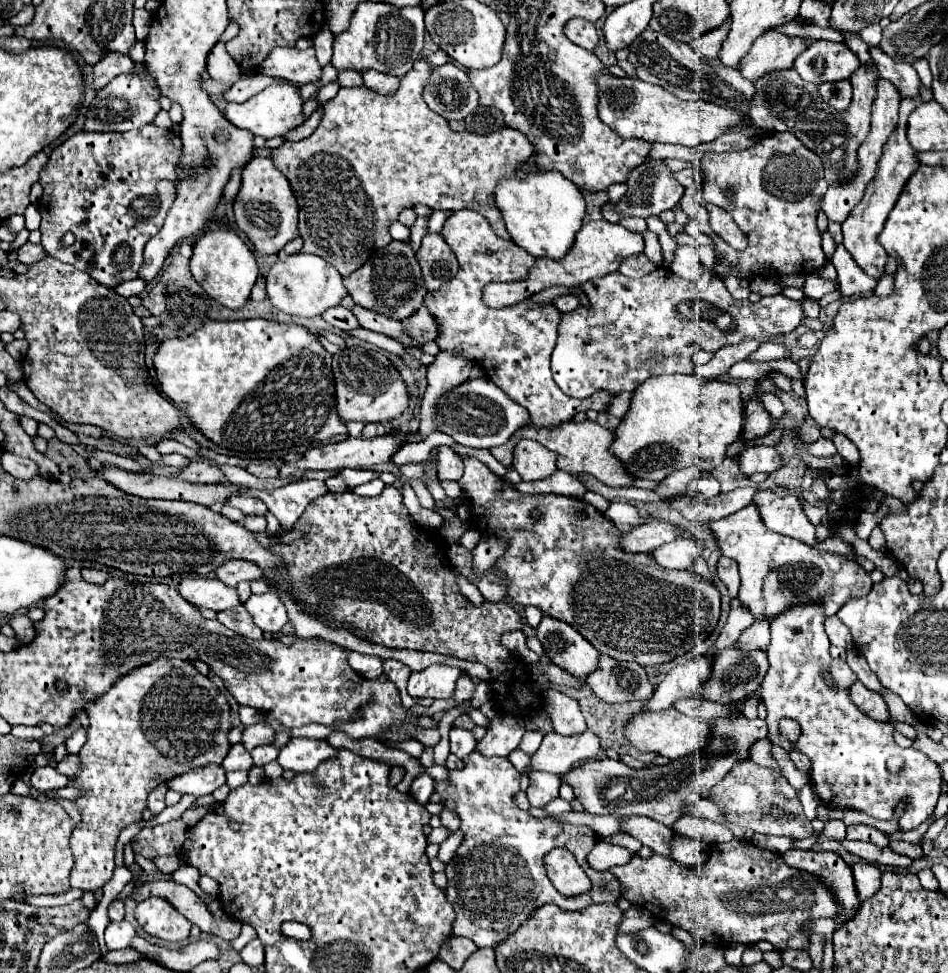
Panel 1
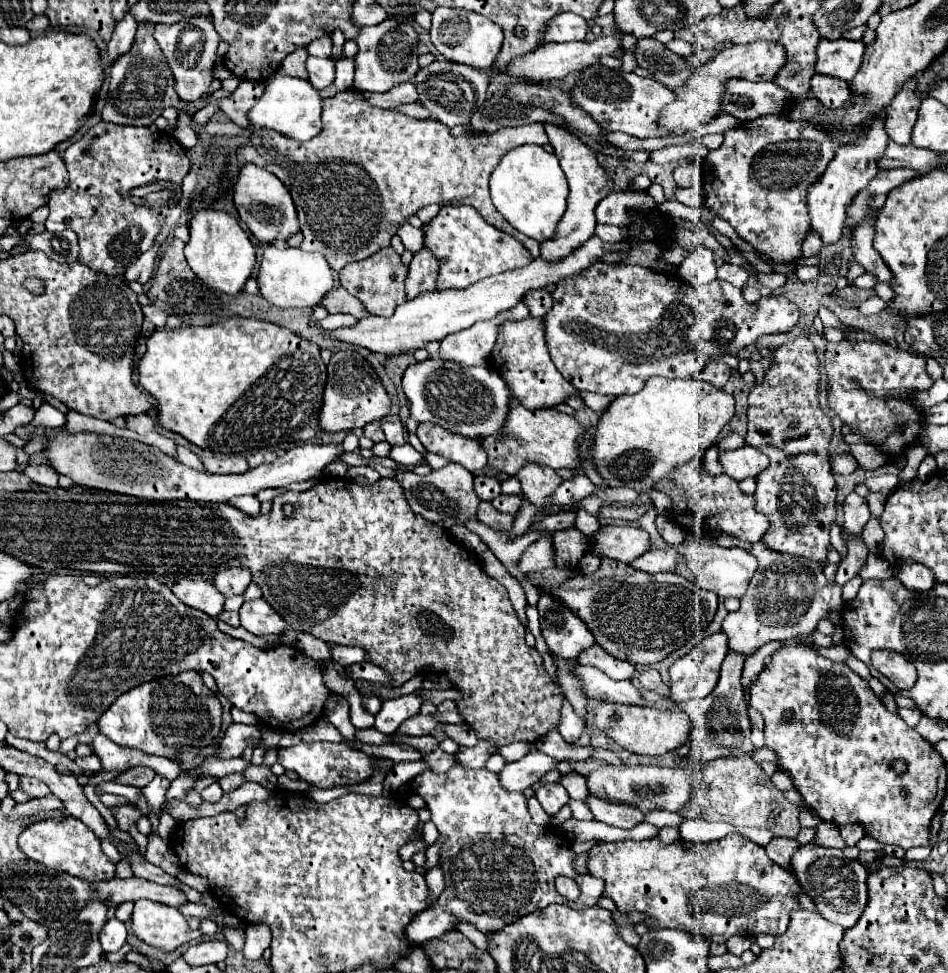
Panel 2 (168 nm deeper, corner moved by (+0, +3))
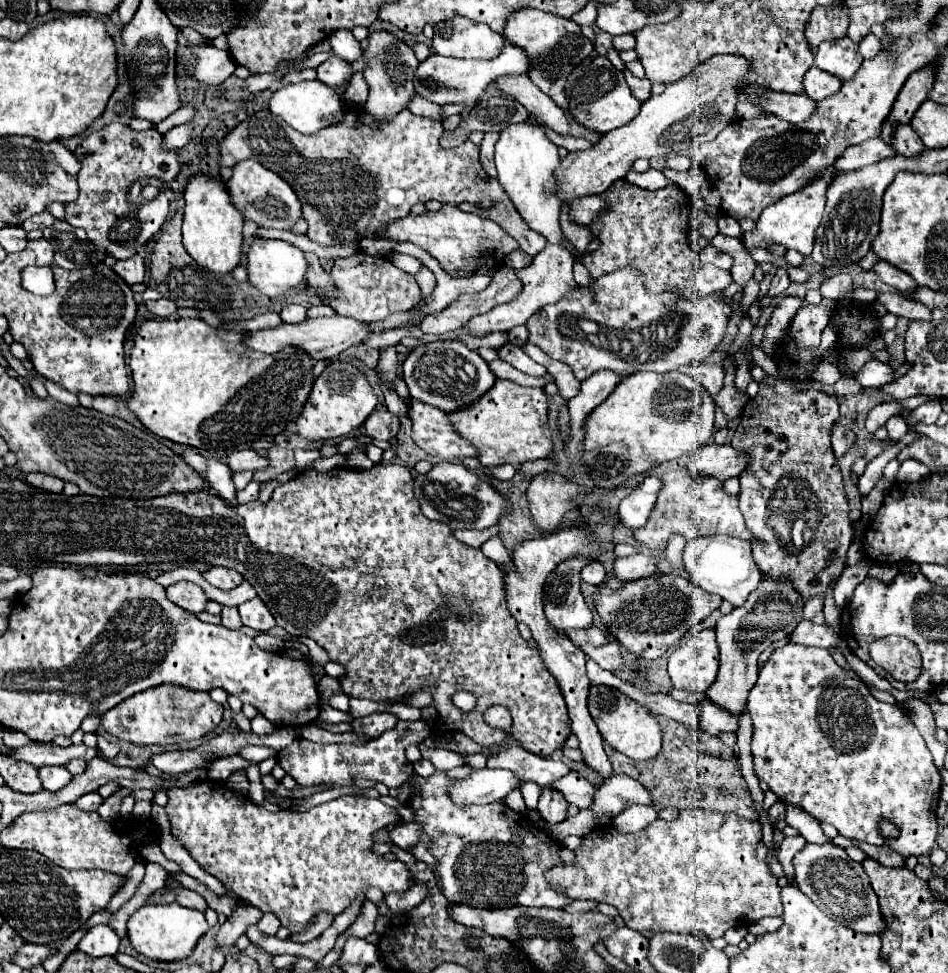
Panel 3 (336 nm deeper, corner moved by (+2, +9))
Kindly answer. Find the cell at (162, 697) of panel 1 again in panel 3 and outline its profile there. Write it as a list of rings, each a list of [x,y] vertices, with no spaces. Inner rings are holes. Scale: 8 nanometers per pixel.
[[[161,684],[137,696],[129,696],[101,716],[101,726],[115,738],[133,744],[179,744],[185,740],[203,738],[209,734],[223,718],[223,706],[213,702],[207,692],[193,692],[191,688],[181,688],[179,684]]]

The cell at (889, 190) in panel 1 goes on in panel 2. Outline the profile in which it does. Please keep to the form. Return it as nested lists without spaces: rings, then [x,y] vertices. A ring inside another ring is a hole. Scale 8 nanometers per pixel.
[[[865,218],[863,224],[859,226],[859,230],[855,230],[855,234],[851,234],[853,240],[853,256],[855,260],[877,278],[877,282],[891,282],[893,274],[891,270],[887,270],[887,264],[883,262],[883,258],[879,258],[879,254],[875,254],[873,248],[873,222],[871,218]]]

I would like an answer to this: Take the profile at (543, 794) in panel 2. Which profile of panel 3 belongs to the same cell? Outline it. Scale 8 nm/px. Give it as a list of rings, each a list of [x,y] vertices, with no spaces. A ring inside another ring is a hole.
[[[551,786],[543,788],[537,808],[549,824],[557,824],[557,822],[563,822],[567,818],[567,814],[565,814],[567,812],[567,800],[561,796],[561,792],[557,792]]]

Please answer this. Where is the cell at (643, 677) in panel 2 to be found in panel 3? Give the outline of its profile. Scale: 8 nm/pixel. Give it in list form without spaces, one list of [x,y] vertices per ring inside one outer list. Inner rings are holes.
[[[609,642],[609,644],[605,644],[605,646],[601,646],[601,648],[593,648],[593,646],[585,646],[585,650],[583,650],[589,658],[593,658],[601,668],[605,668],[605,670],[611,670],[611,672],[615,672],[615,670],[621,670],[621,666],[623,666],[623,662],[621,662],[621,658],[617,656],[619,654],[619,650],[615,650],[615,642]]]

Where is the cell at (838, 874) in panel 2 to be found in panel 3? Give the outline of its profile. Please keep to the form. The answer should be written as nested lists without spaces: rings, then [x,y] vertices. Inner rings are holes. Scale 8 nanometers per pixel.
[[[807,844],[793,858],[795,866],[795,884],[809,900],[813,900],[829,918],[839,924],[847,924],[857,932],[879,934],[885,930],[885,922],[879,914],[877,896],[869,884],[869,876],[865,874],[859,862],[853,862],[847,852],[835,844]]]

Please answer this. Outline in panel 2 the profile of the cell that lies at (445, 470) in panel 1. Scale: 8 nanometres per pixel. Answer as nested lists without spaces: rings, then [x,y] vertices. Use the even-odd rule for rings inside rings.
[[[451,462],[445,468],[433,470],[427,476],[417,476],[415,472],[403,472],[395,478],[405,488],[405,496],[407,496],[411,510],[415,514],[423,516],[425,520],[439,524],[445,530],[449,530],[455,524],[465,526],[467,520],[477,520],[477,508],[479,508],[481,500],[473,490],[473,474],[469,470],[465,470],[463,466]]]

